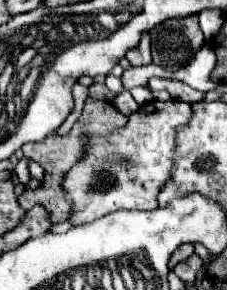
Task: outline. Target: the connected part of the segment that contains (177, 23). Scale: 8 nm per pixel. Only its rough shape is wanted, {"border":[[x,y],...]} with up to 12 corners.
{"border":[[198,16],[166,20],[150,36],[154,64],[186,66],[204,44]]}

